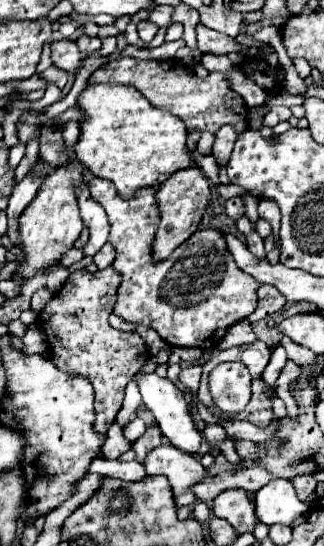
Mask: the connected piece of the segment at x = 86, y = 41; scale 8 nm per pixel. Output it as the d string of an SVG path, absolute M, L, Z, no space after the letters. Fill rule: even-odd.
M82 35L82 37L76 41L76 45L78 45L78 49L82 51L82 55L84 55L84 57L88 57L88 55L96 53L96 51L102 47L102 41L100 41L98 37L88 37L88 35Z

